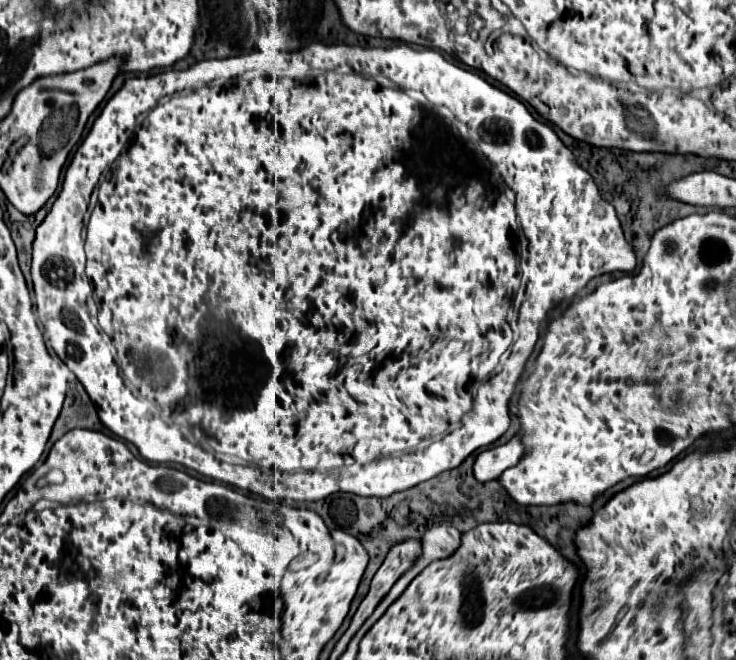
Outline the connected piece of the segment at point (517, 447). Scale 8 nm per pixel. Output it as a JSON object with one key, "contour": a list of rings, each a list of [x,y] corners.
{"contour":[[[516,434],[506,444],[480,452],[474,462],[474,476],[480,482],[496,480],[506,468],[516,466],[524,454],[526,446],[522,444],[522,434]]]}

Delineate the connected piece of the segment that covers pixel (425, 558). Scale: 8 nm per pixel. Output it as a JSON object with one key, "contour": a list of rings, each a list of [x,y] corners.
{"contour":[[[434,526],[434,528],[430,528],[422,536],[422,558],[408,572],[420,574],[430,562],[454,554],[456,548],[460,546],[460,538],[462,538],[462,532],[458,532],[452,526]]]}

